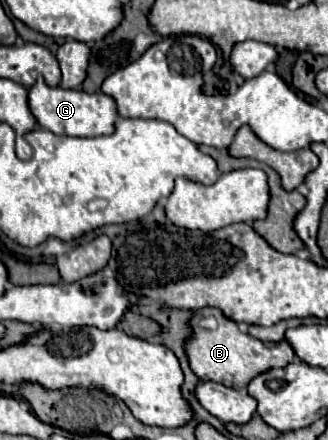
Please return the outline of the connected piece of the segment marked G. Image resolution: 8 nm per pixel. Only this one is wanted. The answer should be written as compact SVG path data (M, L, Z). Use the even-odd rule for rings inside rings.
M42 80L36 82L28 90L28 106L34 114L38 126L54 132L54 134L66 134L66 136L102 136L114 132L114 122L118 120L116 114L116 102L102 94L86 94L82 90L64 90L60 86L50 88Z

